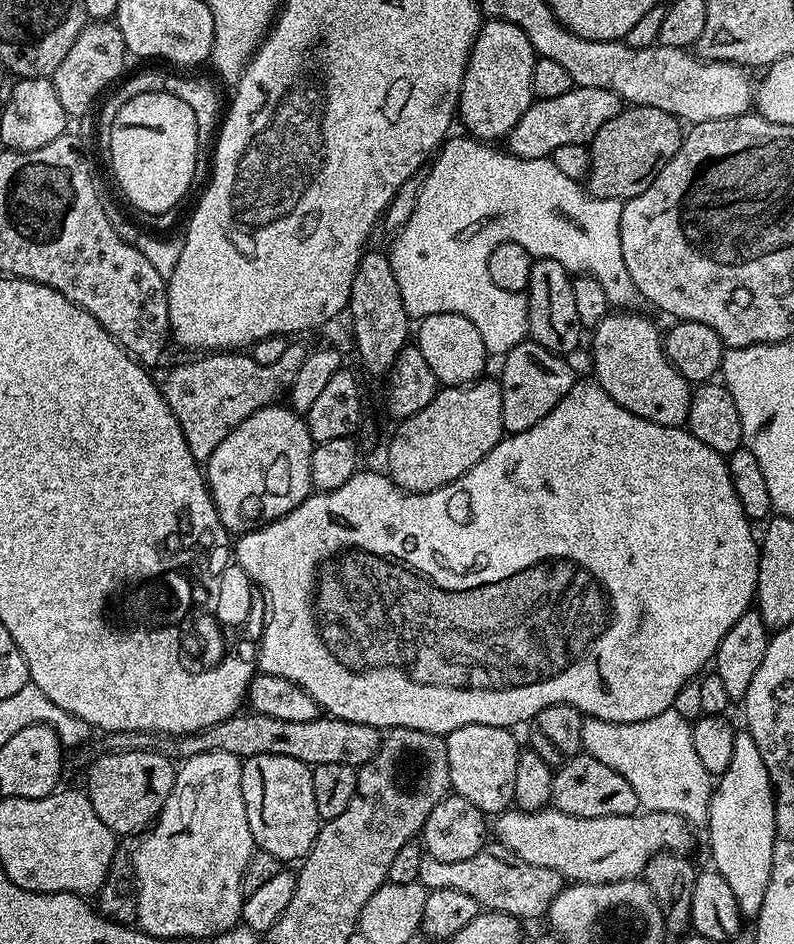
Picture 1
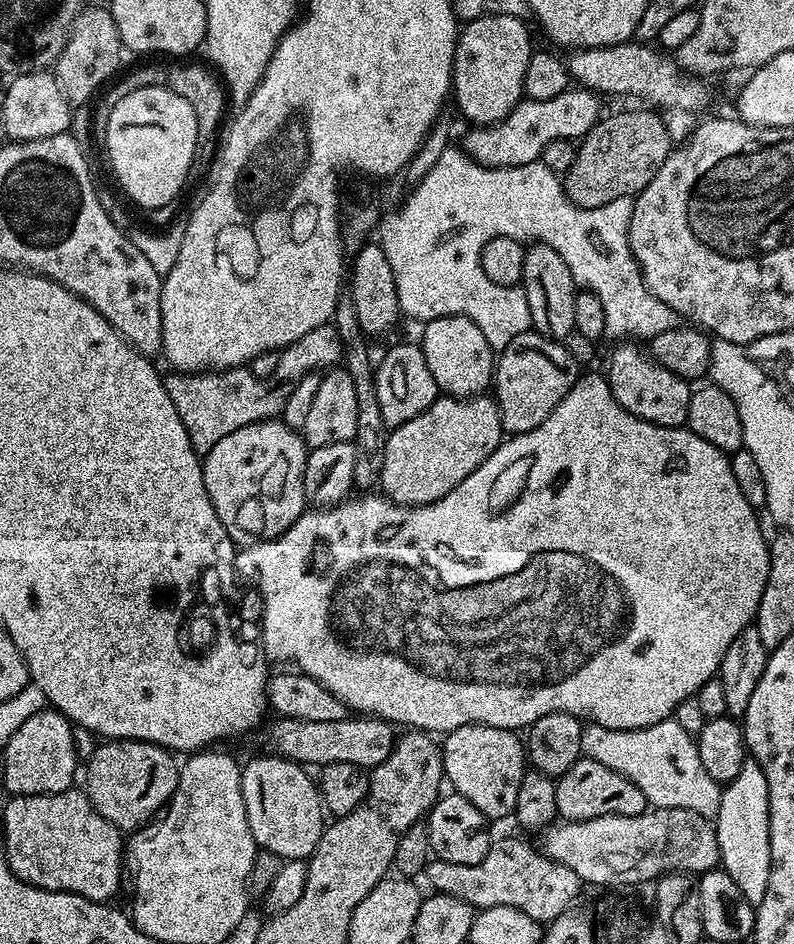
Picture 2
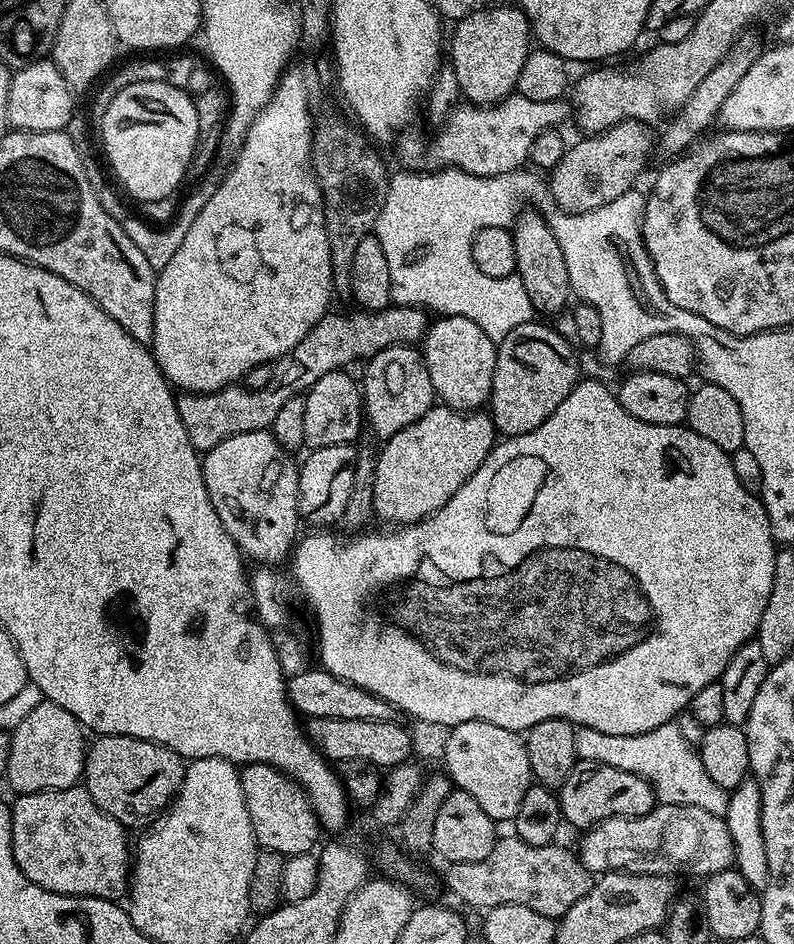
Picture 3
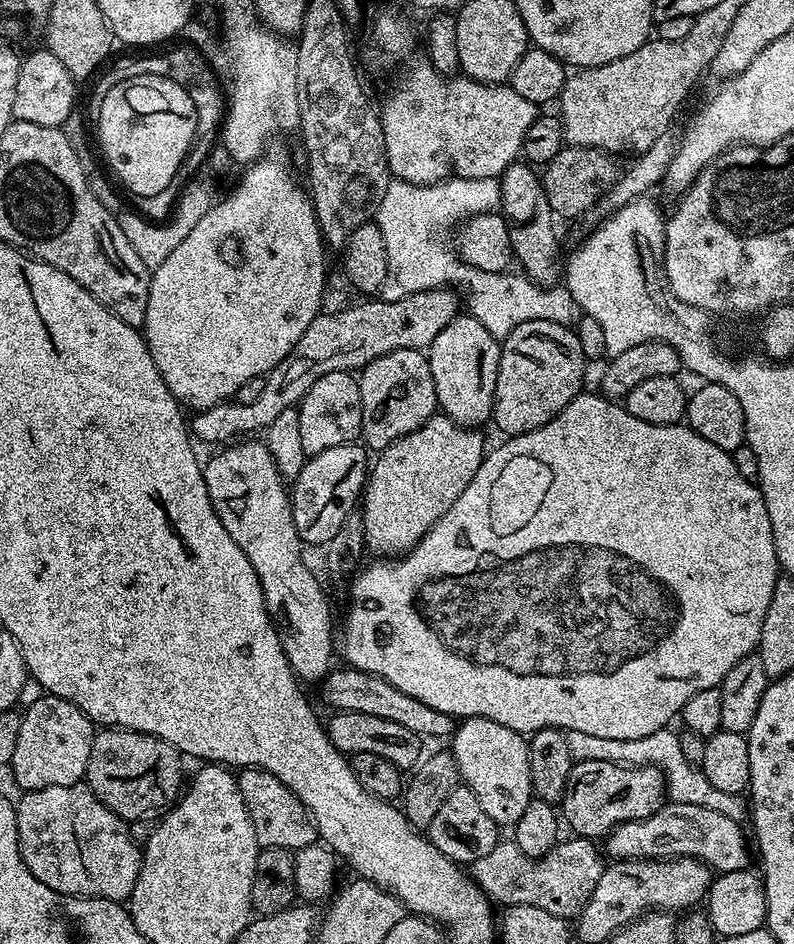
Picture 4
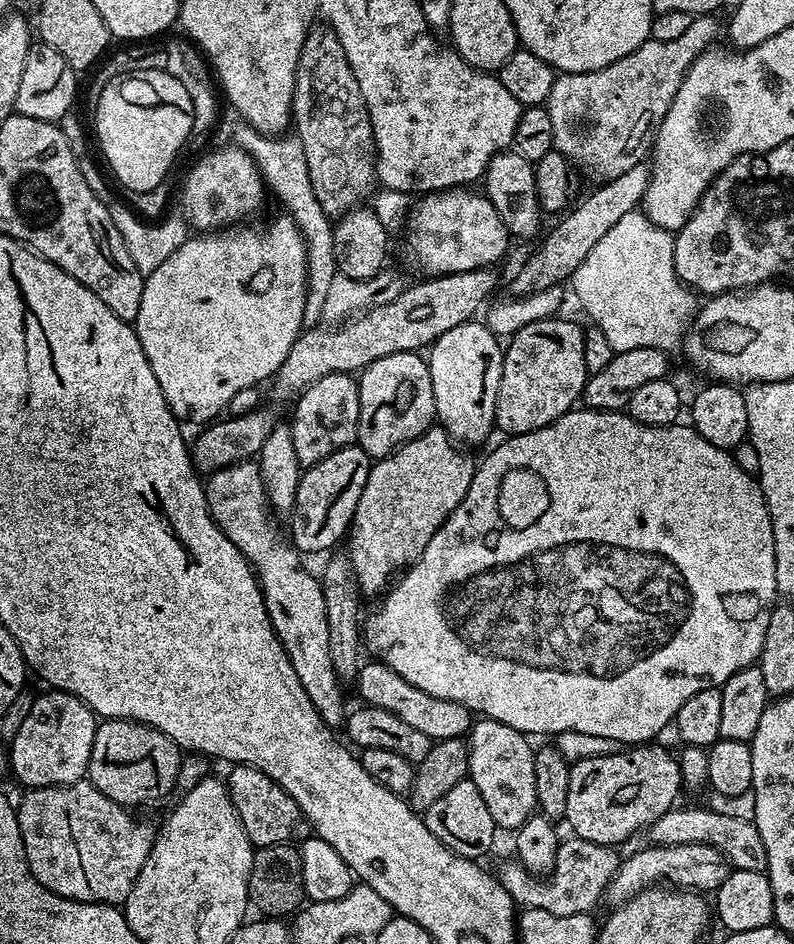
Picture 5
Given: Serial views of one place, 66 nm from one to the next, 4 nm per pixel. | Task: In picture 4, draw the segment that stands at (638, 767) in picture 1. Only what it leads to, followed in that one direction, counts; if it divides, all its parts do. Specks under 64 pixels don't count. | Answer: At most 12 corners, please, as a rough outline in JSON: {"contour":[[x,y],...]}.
{"contour":[[671,727],[646,738],[597,738],[574,730],[576,762],[656,768],[673,804],[706,806],[743,821],[743,795],[717,790],[686,762]]}

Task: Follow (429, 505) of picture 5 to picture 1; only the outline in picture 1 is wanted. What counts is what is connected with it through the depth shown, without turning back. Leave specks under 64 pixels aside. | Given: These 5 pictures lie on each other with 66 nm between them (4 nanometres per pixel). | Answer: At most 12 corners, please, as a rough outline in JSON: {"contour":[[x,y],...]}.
{"contour":[[499,379],[444,386],[399,421],[405,492],[464,476],[504,439]]}

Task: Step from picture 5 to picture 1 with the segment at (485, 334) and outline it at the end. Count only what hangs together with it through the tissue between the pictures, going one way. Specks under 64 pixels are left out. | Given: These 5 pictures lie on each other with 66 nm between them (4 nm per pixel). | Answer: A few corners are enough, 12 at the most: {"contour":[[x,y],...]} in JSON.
{"contour":[[423,317],[414,344],[444,386],[485,375],[490,360],[470,318]]}

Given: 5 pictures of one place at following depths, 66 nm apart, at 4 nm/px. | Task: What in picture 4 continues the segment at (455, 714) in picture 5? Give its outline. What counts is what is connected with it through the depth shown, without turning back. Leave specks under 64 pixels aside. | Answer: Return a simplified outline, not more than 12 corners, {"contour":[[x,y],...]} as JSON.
{"contour":[[337,667],[319,681],[336,712],[374,714],[421,738],[448,738],[453,717],[390,682]]}

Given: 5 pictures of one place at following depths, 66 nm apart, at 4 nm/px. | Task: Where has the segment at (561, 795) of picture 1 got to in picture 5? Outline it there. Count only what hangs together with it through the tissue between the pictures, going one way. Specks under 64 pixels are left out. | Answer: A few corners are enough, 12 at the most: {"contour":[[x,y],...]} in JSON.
{"contour":[[649,742],[577,760],[564,820],[620,846],[672,811],[680,761]]}

